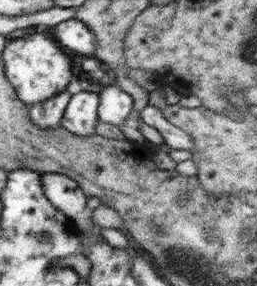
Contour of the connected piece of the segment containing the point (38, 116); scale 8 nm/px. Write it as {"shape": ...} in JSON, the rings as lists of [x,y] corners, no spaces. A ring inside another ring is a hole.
{"shape":[[[73,77],[66,89],[50,97],[47,101],[36,103],[30,107],[29,115],[32,122],[36,126],[40,126],[40,128],[58,128],[61,125],[62,116],[72,95],[80,91],[80,82]]]}

